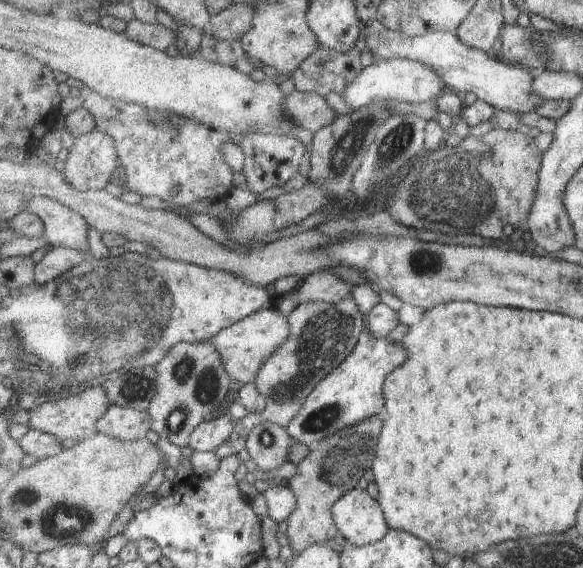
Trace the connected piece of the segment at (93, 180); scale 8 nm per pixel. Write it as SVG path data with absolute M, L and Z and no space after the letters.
M102 131L78 137L66 164L68 183L85 192L104 190L112 173L122 167L116 142Z

